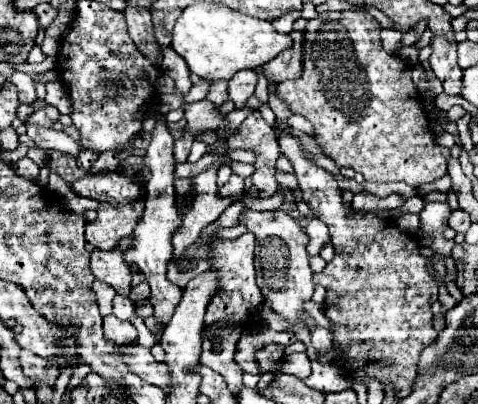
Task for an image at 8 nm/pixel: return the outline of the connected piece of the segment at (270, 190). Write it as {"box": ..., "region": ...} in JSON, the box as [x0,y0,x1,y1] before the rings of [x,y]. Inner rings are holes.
{"box":[226,111,280,197],"region":[[[252,111],[240,129],[226,141],[228,149],[246,149],[256,155],[252,185],[260,191],[262,197],[272,197],[278,191],[276,181],[276,161],[280,157],[276,129],[270,127],[260,111]]]}

